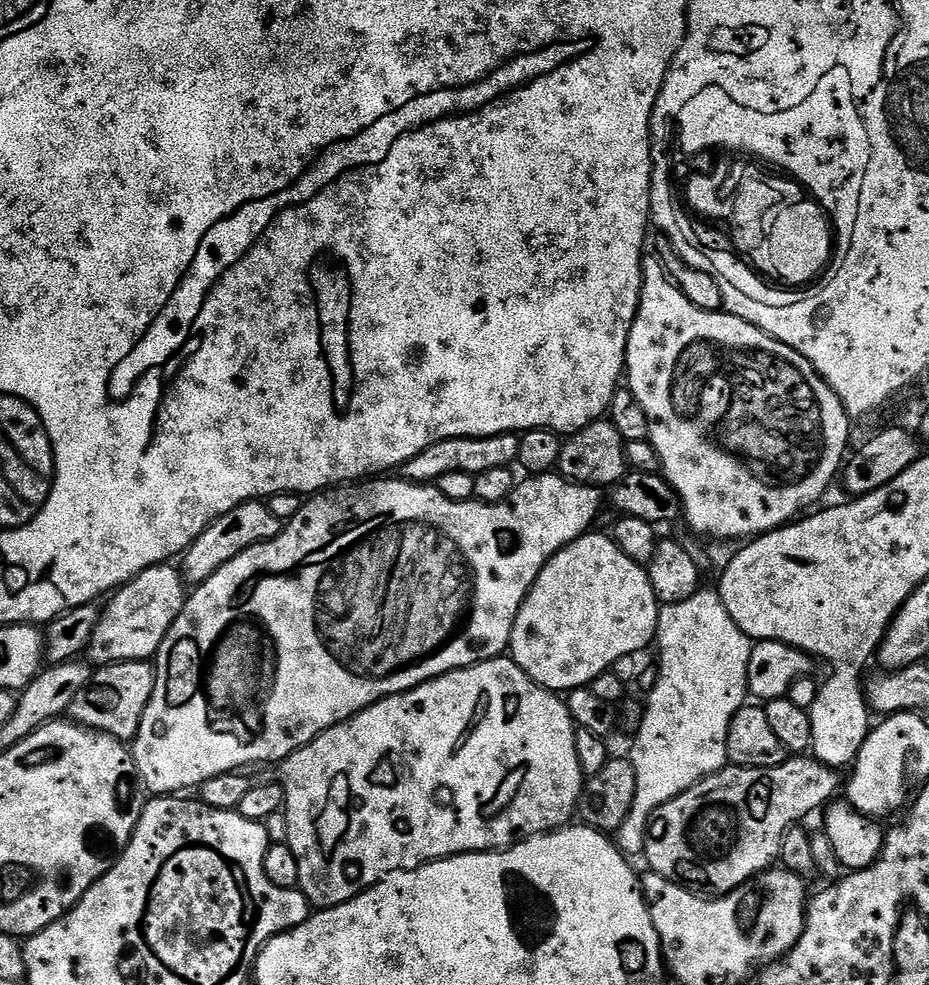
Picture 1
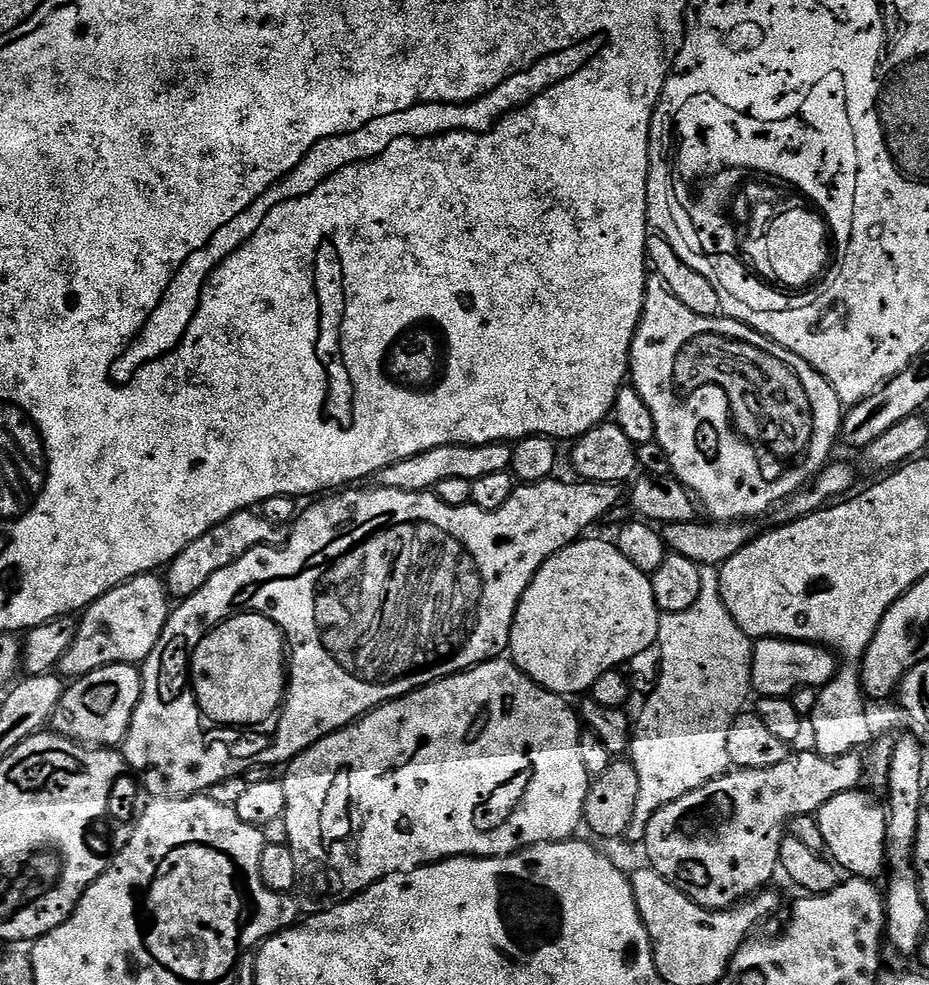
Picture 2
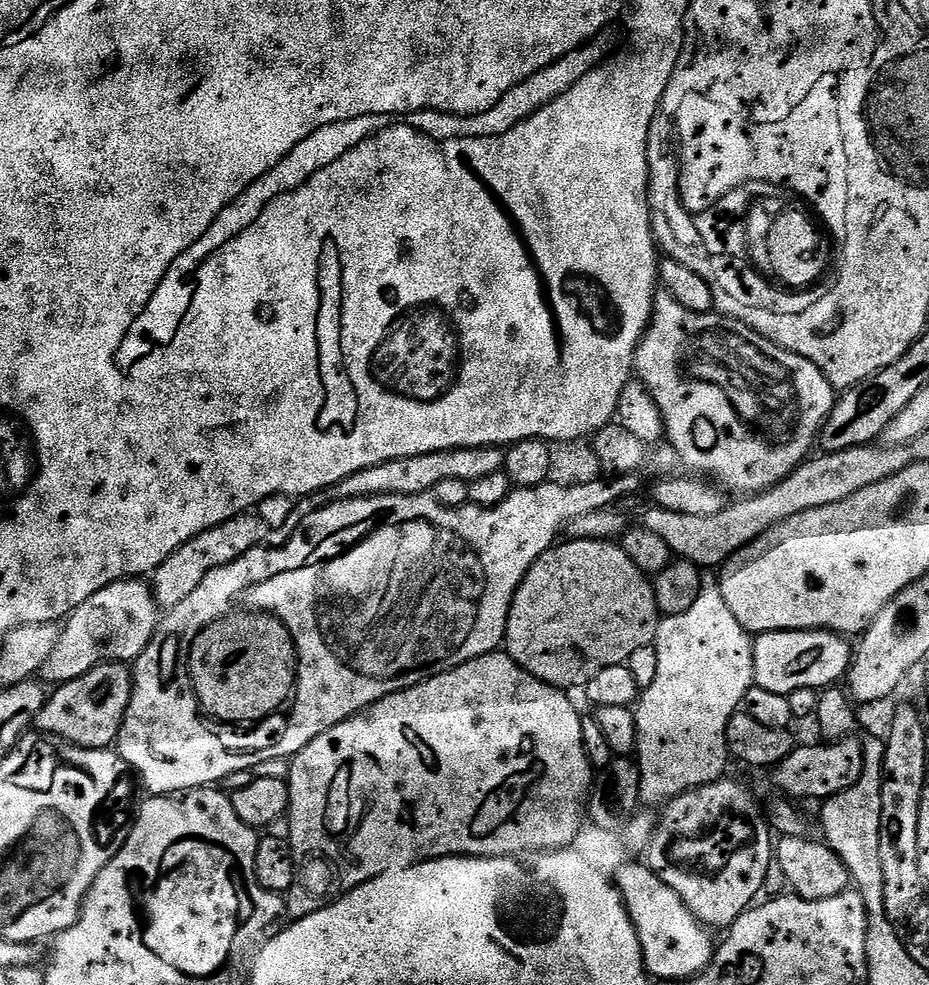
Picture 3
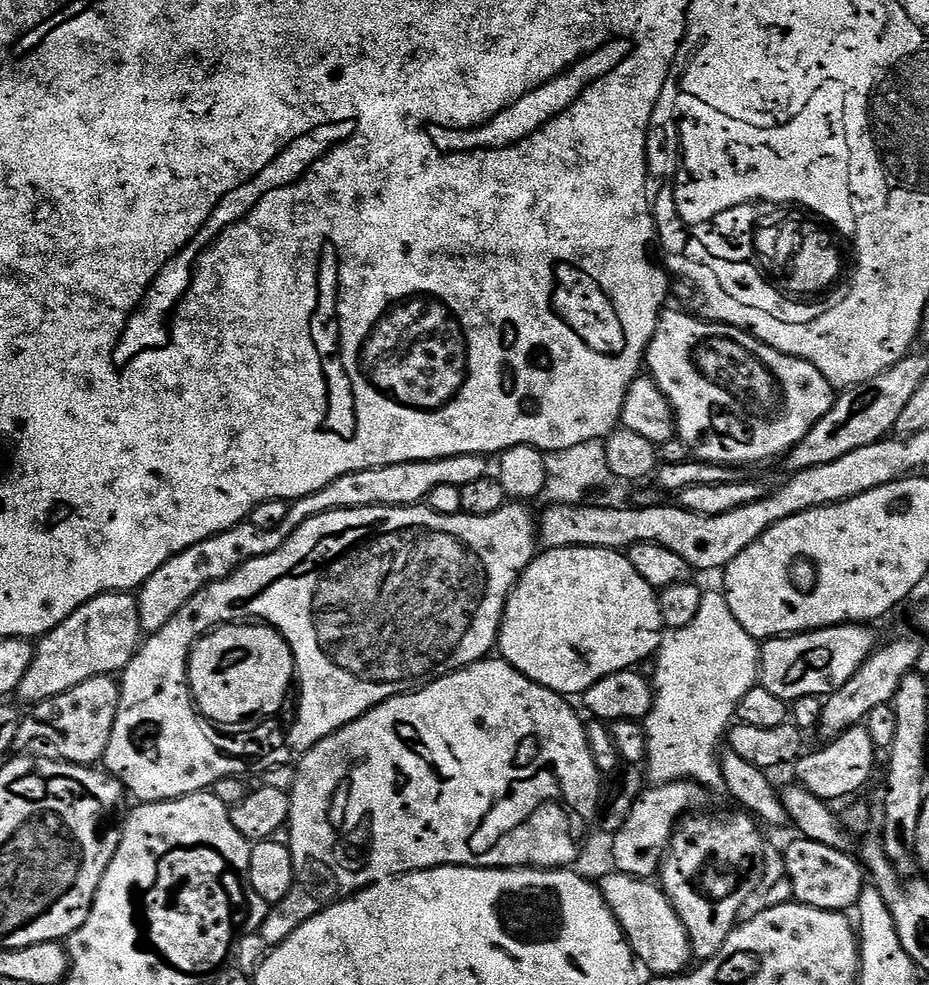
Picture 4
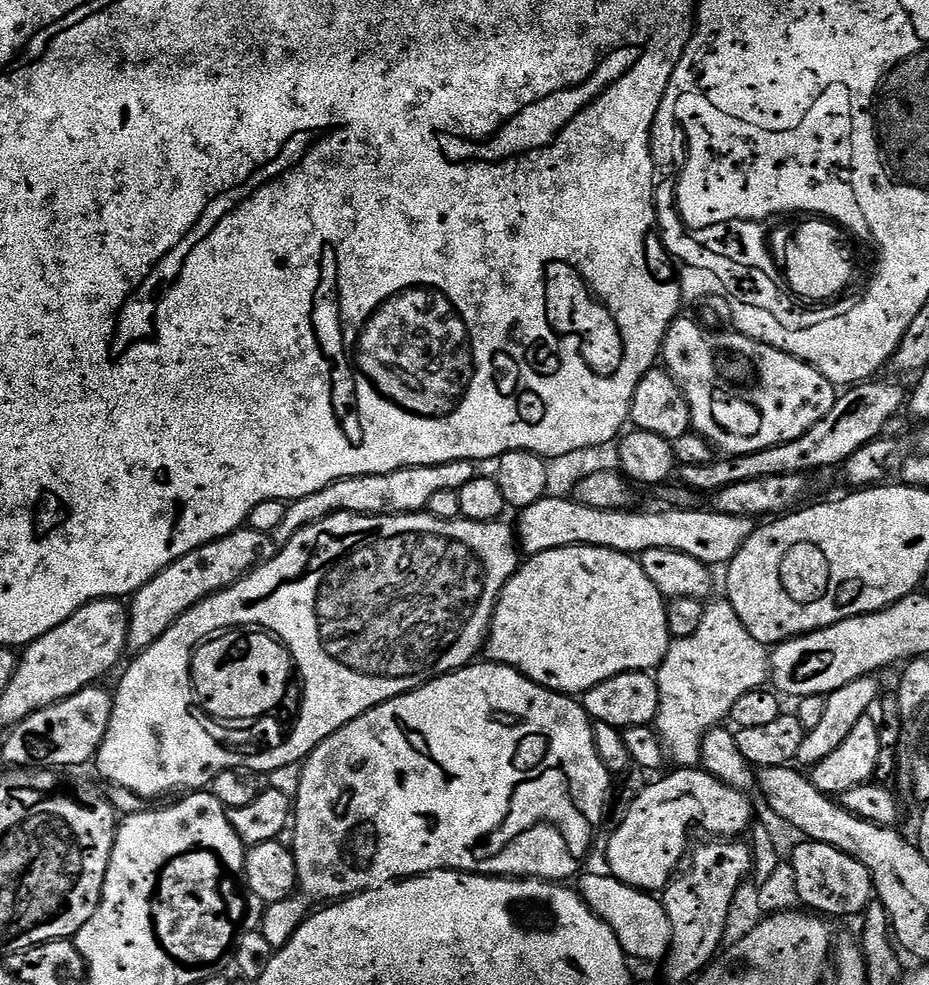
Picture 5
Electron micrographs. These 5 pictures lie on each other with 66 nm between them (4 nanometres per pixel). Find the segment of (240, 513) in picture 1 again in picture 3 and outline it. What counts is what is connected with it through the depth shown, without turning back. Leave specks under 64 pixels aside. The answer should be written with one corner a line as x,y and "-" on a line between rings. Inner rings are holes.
313,494
301,499
284,528
271,528
260,520
259,515
245,514
235,516
233,520
227,520
198,534
174,554
170,554
170,558
166,558
166,562
162,562
162,566
156,569
154,573
156,581
151,581
150,584
152,594
156,598
156,607
161,610
178,607
182,602
186,602
186,598
190,598
190,594
194,594
194,590
198,590
198,586
202,586
206,574
232,564
250,550
262,547
280,548
290,539
292,533
298,530
298,526
306,517
317,512
319,508
325,508
329,503
329,497
324,494

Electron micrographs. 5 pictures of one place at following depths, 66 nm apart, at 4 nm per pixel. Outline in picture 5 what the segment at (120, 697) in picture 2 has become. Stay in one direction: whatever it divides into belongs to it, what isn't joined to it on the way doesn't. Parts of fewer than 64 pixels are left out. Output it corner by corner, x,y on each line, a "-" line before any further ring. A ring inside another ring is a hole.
89,686
70,698
60,700
49,708
38,710
30,714
21,724
15,725
7,733
8,741
4,744
4,760
8,766
15,766
20,770
32,770
39,766
44,770
68,770
64,768
76,768
93,759
98,749
102,746
102,738
106,738
106,730
110,726
110,714
112,713
113,693
101,686

